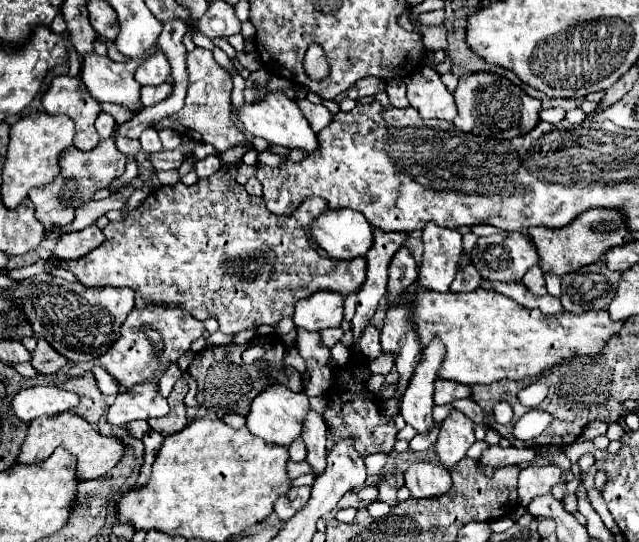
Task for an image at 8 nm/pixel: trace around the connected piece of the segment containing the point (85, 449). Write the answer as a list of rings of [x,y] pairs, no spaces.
[[[55,414],[55,416],[39,416],[35,420],[29,422],[27,428],[27,436],[23,440],[23,446],[19,450],[17,462],[19,464],[33,464],[39,460],[45,460],[47,456],[53,454],[53,450],[57,446],[63,446],[69,454],[73,454],[77,458],[77,480],[93,480],[99,478],[101,474],[109,472],[123,456],[125,446],[117,440],[117,438],[109,438],[109,436],[101,436],[85,418],[77,416],[77,414]]]

